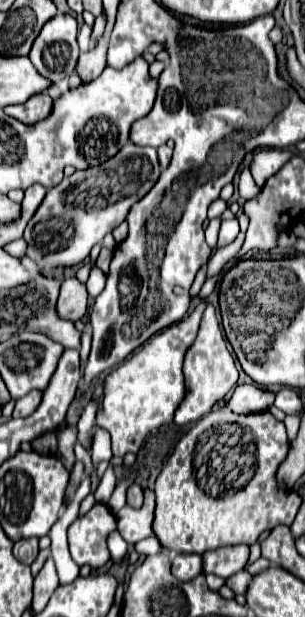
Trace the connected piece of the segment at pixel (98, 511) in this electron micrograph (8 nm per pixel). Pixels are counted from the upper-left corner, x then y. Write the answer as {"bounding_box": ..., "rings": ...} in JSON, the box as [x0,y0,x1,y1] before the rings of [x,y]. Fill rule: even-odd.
{"bounding_box":[67,503,115,569],"rings":[[[95,503],[89,513],[75,519],[67,533],[73,561],[79,567],[85,563],[93,569],[103,567],[109,561],[107,535],[115,531],[115,527],[115,515],[101,503]]]}

